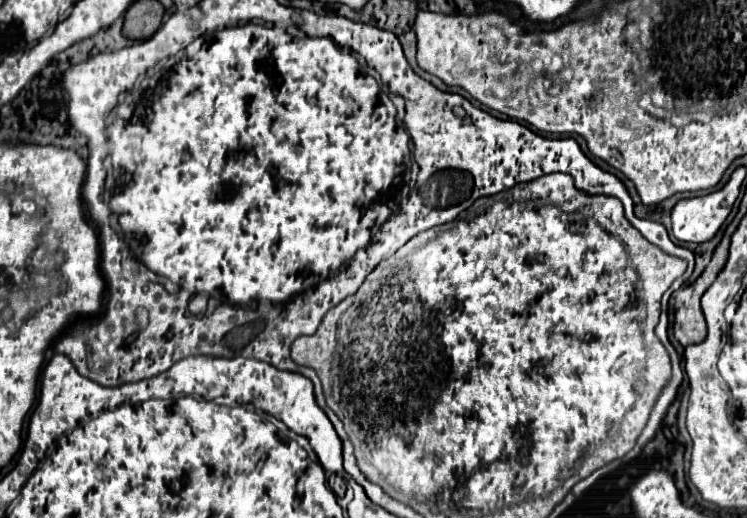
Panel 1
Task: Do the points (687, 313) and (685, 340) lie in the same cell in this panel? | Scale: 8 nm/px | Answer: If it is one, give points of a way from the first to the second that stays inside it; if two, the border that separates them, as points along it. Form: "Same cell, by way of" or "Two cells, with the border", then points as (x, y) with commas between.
Same cell, by way of (687, 327)

